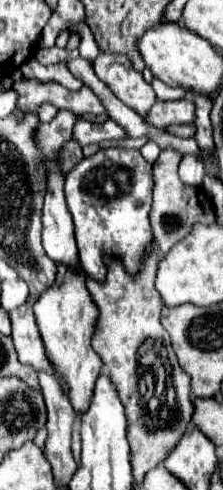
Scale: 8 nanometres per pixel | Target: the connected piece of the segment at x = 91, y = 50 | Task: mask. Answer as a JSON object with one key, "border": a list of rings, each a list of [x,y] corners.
{"border":[[[76,25],[76,27],[72,27],[72,31],[80,33],[80,37],[82,37],[80,57],[94,65],[94,59],[100,55],[100,49],[98,49],[98,45],[96,45],[96,41],[94,41],[94,37],[92,37],[92,33],[90,33],[88,25]]]}

